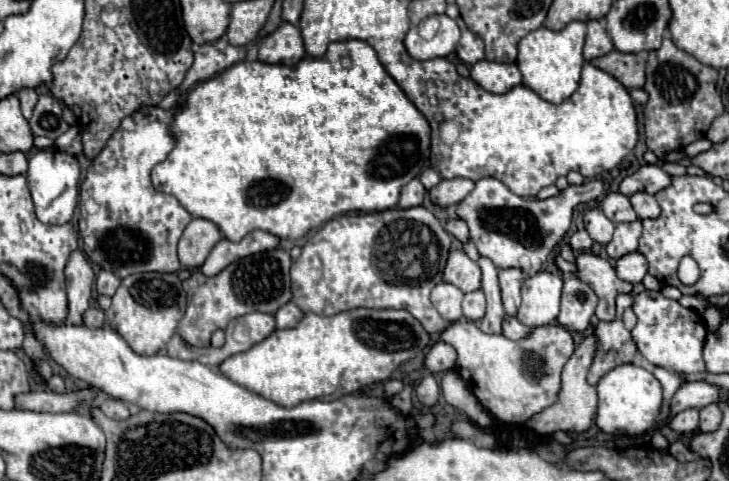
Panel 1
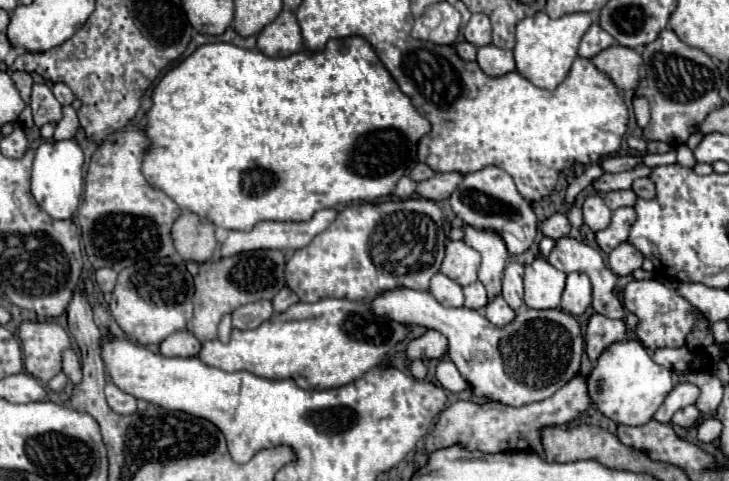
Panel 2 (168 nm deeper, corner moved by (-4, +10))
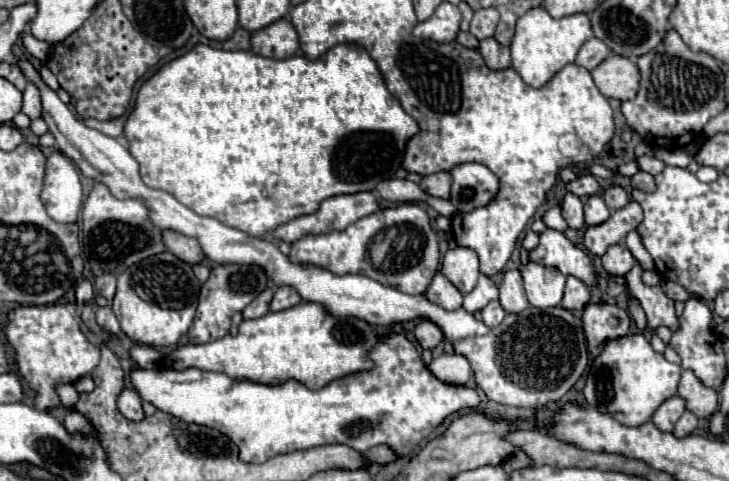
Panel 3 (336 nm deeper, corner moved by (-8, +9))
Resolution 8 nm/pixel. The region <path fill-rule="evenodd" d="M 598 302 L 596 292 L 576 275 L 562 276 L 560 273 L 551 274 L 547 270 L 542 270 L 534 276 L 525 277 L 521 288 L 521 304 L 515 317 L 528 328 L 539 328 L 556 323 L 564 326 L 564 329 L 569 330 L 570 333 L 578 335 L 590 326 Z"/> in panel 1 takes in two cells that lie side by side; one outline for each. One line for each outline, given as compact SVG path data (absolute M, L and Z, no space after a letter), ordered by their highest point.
M547 270L525 277L521 288L521 304L516 318L528 328L556 323L561 304L564 276Z
M566 275L563 279L561 304L556 324L564 326L570 333L583 333L595 317L598 296L586 281L576 275Z

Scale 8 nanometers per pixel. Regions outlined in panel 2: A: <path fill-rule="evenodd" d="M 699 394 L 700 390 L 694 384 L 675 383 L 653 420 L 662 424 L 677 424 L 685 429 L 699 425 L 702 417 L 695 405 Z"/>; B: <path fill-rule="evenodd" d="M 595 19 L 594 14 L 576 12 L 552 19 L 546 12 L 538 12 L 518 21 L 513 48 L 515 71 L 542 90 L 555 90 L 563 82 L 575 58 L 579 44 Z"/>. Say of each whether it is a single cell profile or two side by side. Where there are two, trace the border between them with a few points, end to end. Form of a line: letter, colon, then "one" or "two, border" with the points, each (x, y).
A: two, border (694, 405), (690, 404), (679, 409), (670, 419), (671, 422)
B: one

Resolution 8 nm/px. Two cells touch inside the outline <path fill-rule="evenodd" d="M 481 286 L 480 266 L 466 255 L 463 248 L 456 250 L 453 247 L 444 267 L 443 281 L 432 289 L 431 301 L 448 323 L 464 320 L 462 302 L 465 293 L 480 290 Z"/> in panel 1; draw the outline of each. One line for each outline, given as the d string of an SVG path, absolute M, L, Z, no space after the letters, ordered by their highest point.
M453 247L449 251L444 267L443 281L456 286L462 292L470 293L480 290L482 286L482 272L477 262L466 255L466 251Z
M440 282L431 292L431 301L437 312L448 323L464 320L462 302L465 292L448 282Z

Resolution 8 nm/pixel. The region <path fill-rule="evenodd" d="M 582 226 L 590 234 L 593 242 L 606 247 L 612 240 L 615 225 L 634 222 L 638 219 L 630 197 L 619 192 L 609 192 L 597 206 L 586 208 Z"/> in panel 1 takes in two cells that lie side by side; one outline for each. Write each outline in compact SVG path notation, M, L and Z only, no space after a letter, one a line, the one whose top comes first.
M609 192L598 204L598 207L613 224L634 222L638 219L630 197L619 192Z
M597 206L586 208L588 212L584 214L584 224L582 226L590 234L593 242L606 247L606 244L612 240L615 224L605 216L604 212Z

